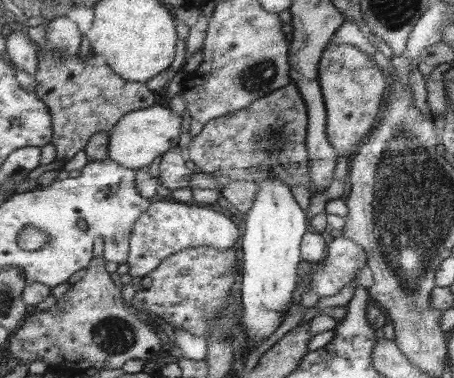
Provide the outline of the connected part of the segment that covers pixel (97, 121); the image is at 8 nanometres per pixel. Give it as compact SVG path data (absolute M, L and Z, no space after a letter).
M48 22L39 25L35 28L27 29L27 34L31 40L39 47L39 70L35 74L37 82L37 96L44 99L45 104L49 108L49 112L52 114L52 126L54 128L54 137L52 144L56 147L56 159L57 160L70 160L81 152L88 145L91 137L95 133L105 131L108 133L113 132L116 128L116 124L126 115L136 110L143 110L151 108L161 102L160 94L149 89L147 83L126 81L125 78L117 74L116 70L107 65L94 66L87 62L87 58L79 57L73 54L67 54L67 56L61 56L57 54L51 46L49 46L47 40Z

